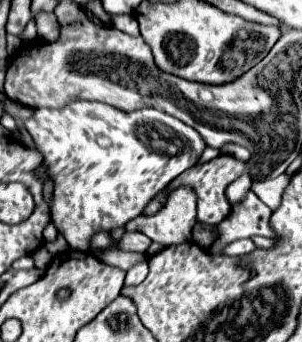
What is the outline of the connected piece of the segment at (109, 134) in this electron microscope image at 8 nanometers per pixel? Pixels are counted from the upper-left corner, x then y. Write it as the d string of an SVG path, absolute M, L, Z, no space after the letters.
M71 102L67 104L65 108L61 110L51 110L51 108L37 108L35 110L35 116L31 120L25 122L25 128L29 130L29 134L33 136L35 144L37 144L37 150L43 154L45 158L45 164L49 166L49 174L53 176L55 180L55 192L53 192L53 202L51 202L51 216L53 216L53 222L57 226L57 230L67 238L69 246L73 250L83 250L87 252L89 250L89 244L91 244L91 236L101 232L101 230L115 230L115 228L121 228L125 226L129 220L133 220L135 216L139 216L147 204L147 200L151 200L151 196L155 196L161 188L165 188L175 176L179 176L183 170L191 168L191 164L197 164L199 158L201 158L201 152L205 148L205 142L201 140L201 136L191 128L187 126L185 122L177 120L175 116L169 116L165 112L159 112L155 108L143 108L143 110L133 110L133 112L123 112L119 108L113 108L109 104L103 104L103 102Z

